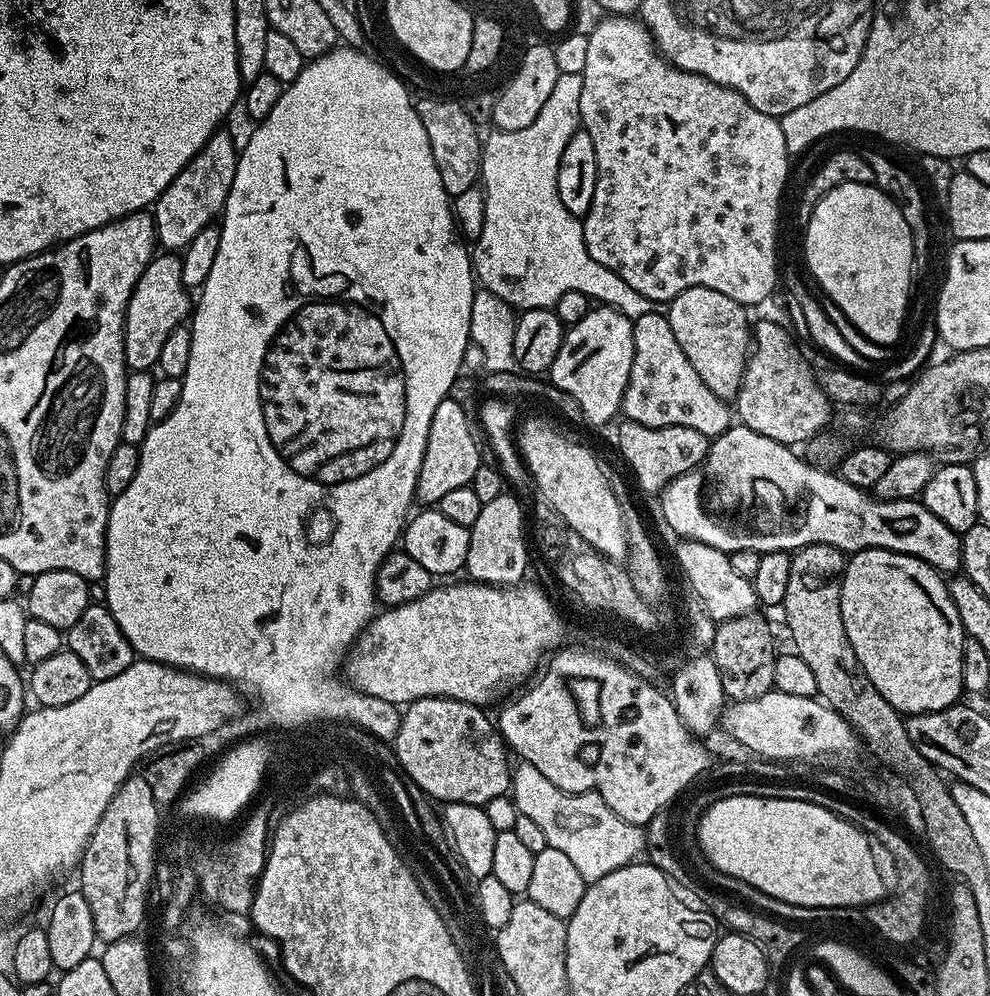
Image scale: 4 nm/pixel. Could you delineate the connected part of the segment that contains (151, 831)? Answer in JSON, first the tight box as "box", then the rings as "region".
{"box":[78,774,161,942],"region":[[[133,774],[126,782],[122,782],[118,794],[110,798],[110,806],[106,806],[94,834],[84,848],[84,854],[78,865],[78,873],[80,872],[78,891],[90,905],[90,914],[94,914],[94,930],[101,941],[111,942],[127,936],[136,936],[144,924],[144,911],[148,908],[148,884],[150,888],[158,863],[156,835],[160,832],[159,811],[161,812],[161,809],[143,775]]]}

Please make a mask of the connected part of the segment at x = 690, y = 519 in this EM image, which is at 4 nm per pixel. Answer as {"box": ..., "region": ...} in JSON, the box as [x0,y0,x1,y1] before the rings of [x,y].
{"box":[659,422,962,574],"region":[[[736,422],[721,436],[709,443],[704,460],[694,470],[671,480],[659,493],[660,512],[664,520],[685,540],[706,542],[714,550],[726,553],[738,550],[795,553],[811,544],[834,546],[845,554],[861,552],[867,548],[885,548],[926,562],[941,574],[956,574],[962,568],[961,533],[950,530],[942,518],[930,514],[919,499],[878,500],[865,489],[852,486],[835,471],[823,472],[795,456],[786,444],[766,438],[745,424]]]}

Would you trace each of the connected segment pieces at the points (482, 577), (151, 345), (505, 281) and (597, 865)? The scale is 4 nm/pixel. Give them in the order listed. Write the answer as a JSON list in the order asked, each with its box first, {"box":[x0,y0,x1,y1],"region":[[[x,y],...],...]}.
[{"box":[464,494,530,586],"region":[[[505,494],[498,498],[493,498],[491,502],[486,502],[482,506],[482,514],[478,514],[478,522],[474,522],[474,526],[468,529],[468,533],[470,534],[470,550],[466,550],[466,562],[464,563],[464,568],[466,569],[466,572],[469,572],[469,574],[472,575],[469,577],[471,577],[473,581],[499,584],[501,586],[516,586],[525,579],[524,571],[528,568],[528,544],[530,548],[530,540],[529,537],[528,540],[524,537],[524,508],[511,496],[511,494]]]},{"box":[124,254,194,372],"region":[[[156,254],[130,294],[124,319],[124,363],[133,372],[155,369],[160,363],[162,346],[174,329],[189,319],[194,307],[189,288],[182,282],[182,262],[176,254]]]},{"box":[470,74,653,322],"region":[[[560,74],[560,77],[566,80],[562,79],[562,102],[558,102],[558,114],[546,114],[546,110],[542,110],[542,114],[538,114],[540,142],[522,142],[524,150],[516,154],[516,180],[510,182],[510,192],[504,192],[504,210],[492,210],[492,220],[496,222],[482,222],[481,234],[474,240],[470,252],[472,270],[483,291],[498,294],[514,310],[552,308],[562,294],[578,290],[578,294],[586,294],[589,301],[618,310],[634,322],[642,314],[653,311],[653,301],[638,294],[634,286],[622,282],[614,270],[606,270],[602,262],[594,262],[594,258],[590,258],[581,217],[570,214],[570,210],[562,206],[562,198],[558,198],[558,162],[562,162],[562,150],[566,150],[566,142],[570,142],[572,135],[582,128],[582,78],[580,74]]]},{"box":[510,762,645,882],"region":[[[523,762],[517,765],[511,769],[510,797],[519,815],[531,818],[542,829],[549,848],[569,856],[585,882],[606,878],[606,874],[633,863],[645,851],[645,829],[618,818],[598,793],[558,790],[535,766]]]}]

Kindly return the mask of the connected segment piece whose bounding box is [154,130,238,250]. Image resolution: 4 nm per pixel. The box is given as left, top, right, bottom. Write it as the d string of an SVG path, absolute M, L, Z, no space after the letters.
M218 130L208 139L206 146L194 154L194 158L166 186L166 190L156 199L154 219L156 222L156 239L159 247L164 250L183 250L188 247L194 236L203 228L209 227L212 220L224 211L224 203L232 189L236 161L238 159L238 144L232 141L232 136L225 130Z

